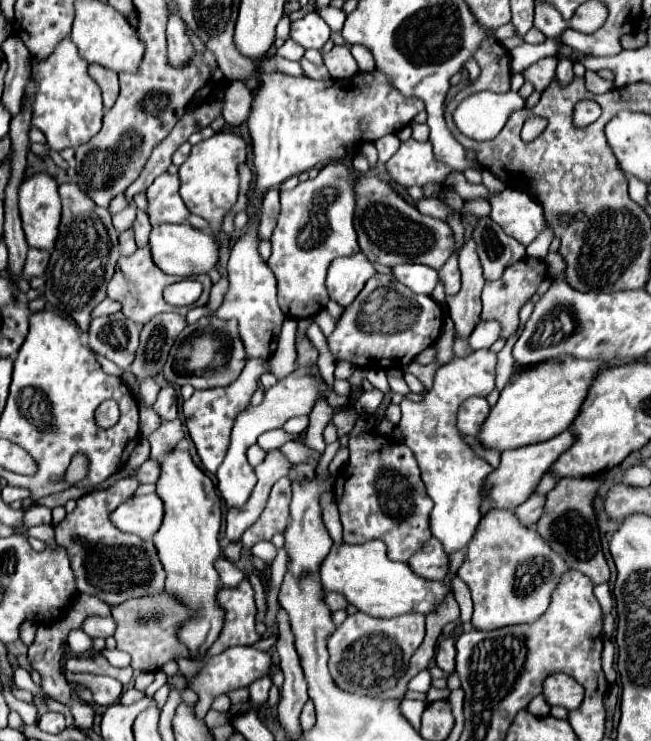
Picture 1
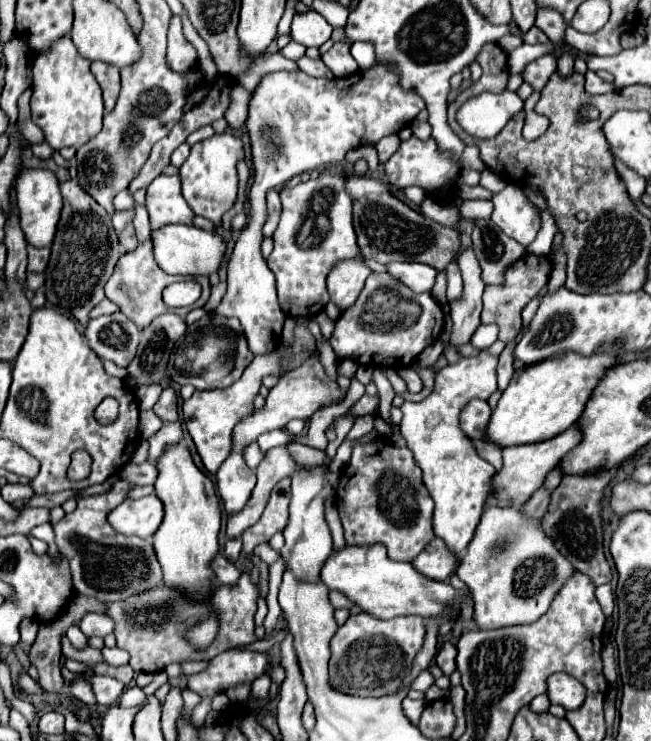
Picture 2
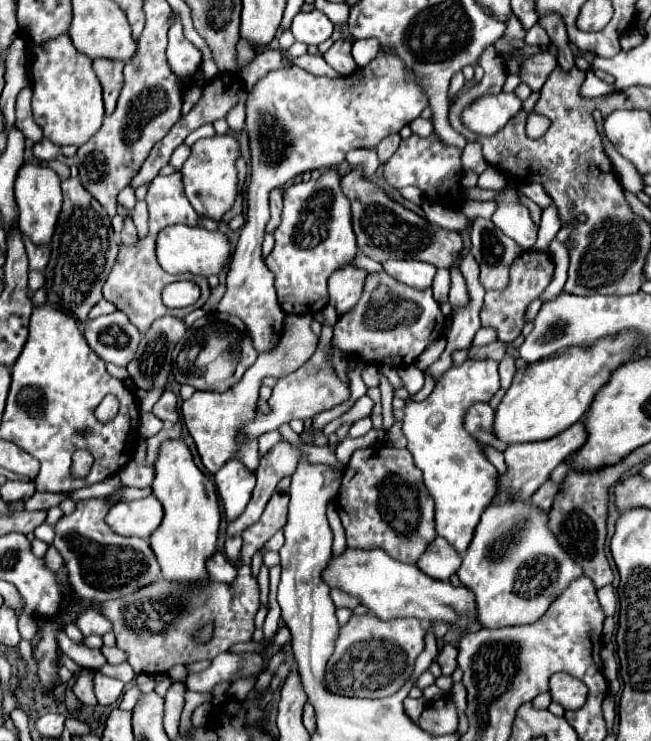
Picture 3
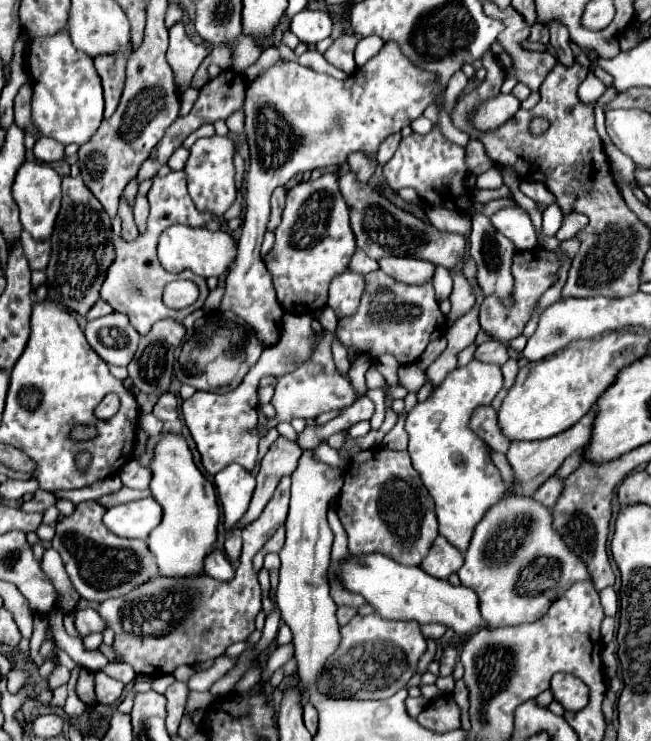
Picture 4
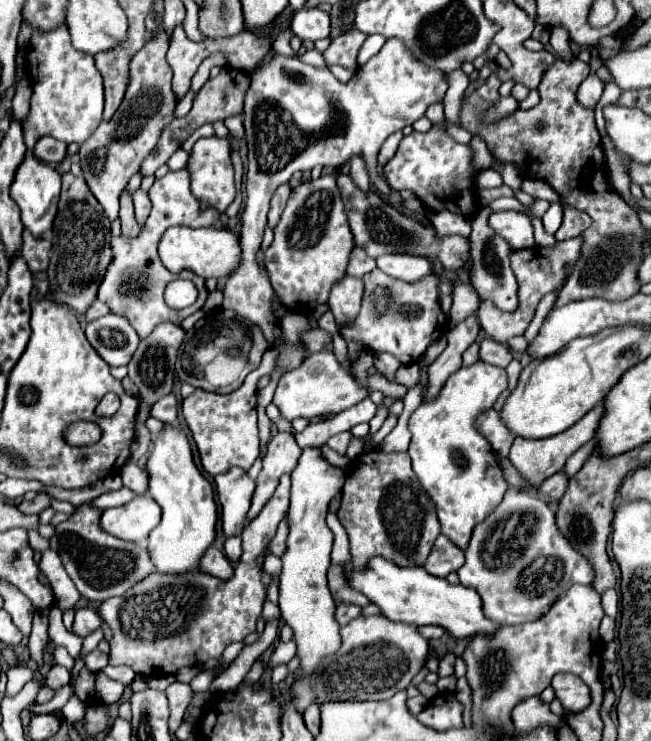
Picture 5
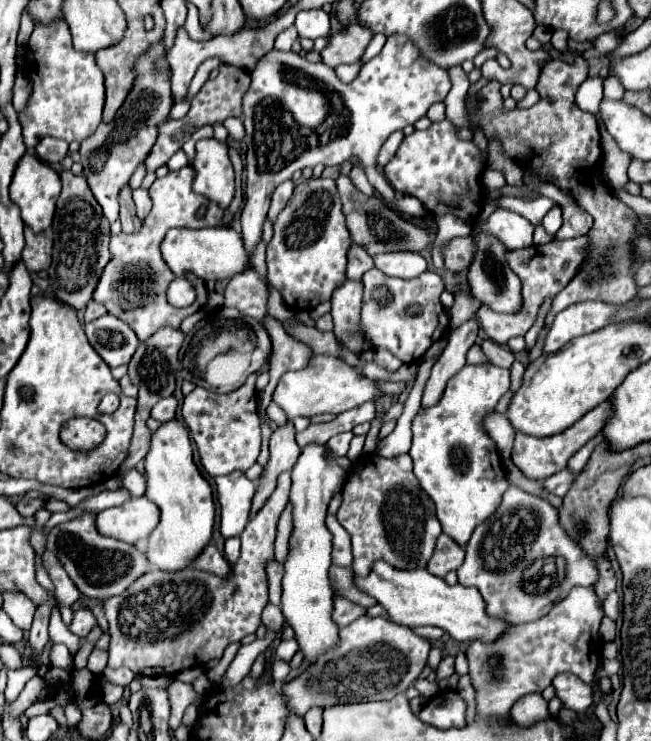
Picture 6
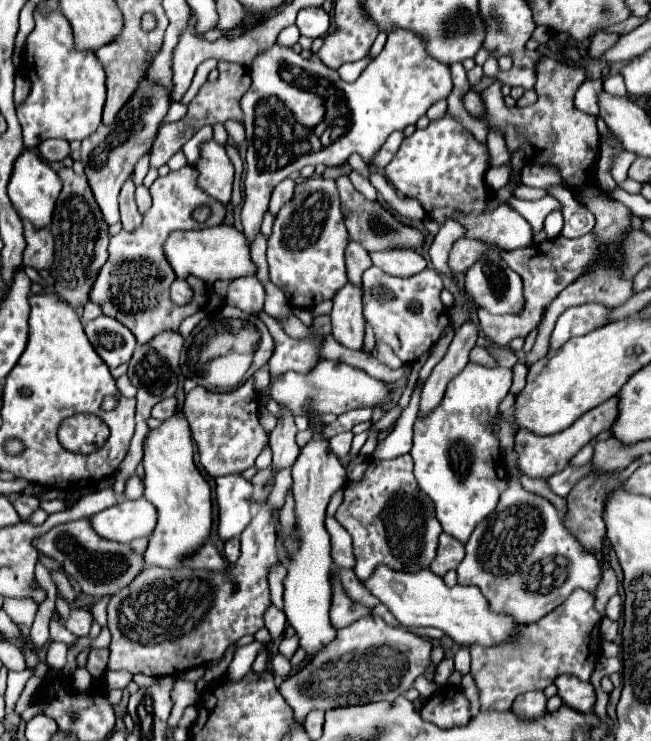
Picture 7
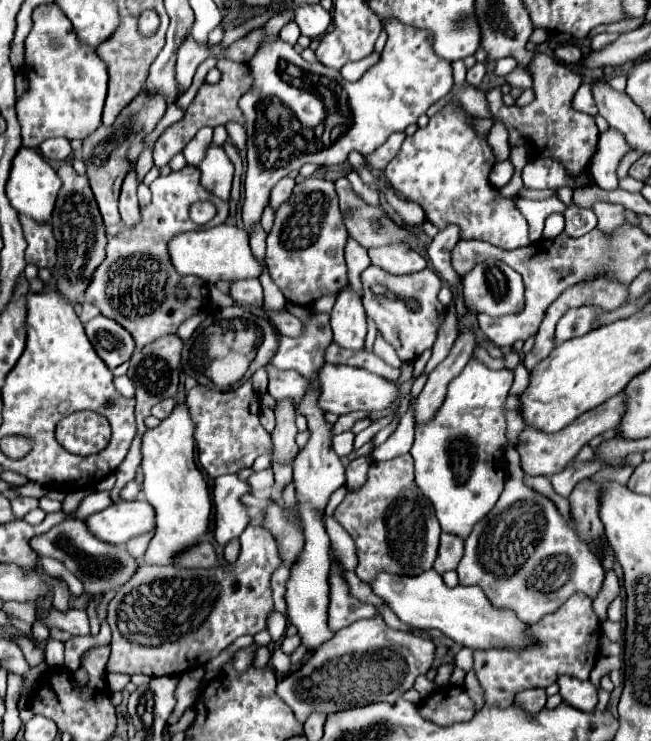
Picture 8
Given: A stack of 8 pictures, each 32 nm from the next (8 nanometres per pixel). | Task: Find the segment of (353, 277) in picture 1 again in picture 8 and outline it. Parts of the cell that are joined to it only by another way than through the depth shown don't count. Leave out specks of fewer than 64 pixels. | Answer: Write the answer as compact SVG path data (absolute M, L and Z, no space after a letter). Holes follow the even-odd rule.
M346 286L338 292L336 304L330 312L330 324L334 342L342 348L362 350L366 338L366 314L362 308L360 294Z

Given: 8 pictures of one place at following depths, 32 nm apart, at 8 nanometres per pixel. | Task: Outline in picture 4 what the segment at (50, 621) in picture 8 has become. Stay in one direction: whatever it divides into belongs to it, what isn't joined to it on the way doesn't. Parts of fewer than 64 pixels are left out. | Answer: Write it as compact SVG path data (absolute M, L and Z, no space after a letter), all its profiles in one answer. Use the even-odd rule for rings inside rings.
M94 608L76 610L74 624L76 624L76 630L80 632L80 636L88 636L92 632L104 632L108 628L108 622Z

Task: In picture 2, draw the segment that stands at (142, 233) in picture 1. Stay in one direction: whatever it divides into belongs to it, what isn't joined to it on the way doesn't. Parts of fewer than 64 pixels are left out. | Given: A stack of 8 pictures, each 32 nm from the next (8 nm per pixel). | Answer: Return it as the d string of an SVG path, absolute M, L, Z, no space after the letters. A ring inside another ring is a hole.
M136 204L136 218L134 218L134 228L136 228L136 238L138 242L146 242L150 238L150 222L148 222L148 212L144 206Z

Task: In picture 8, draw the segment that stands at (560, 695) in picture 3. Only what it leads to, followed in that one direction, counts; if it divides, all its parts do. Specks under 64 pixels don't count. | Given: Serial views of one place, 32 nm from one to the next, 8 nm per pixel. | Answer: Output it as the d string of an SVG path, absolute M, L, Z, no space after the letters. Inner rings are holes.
M560 676L558 678L560 696L566 704L582 710L582 712L594 712L598 702L598 692L592 686L592 682L582 682L572 676Z

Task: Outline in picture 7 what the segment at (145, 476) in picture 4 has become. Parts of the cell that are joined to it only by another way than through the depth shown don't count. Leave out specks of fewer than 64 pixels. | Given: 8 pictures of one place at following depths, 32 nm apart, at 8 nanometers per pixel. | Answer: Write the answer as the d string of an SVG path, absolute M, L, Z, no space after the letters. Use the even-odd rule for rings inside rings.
M132 474L128 480L126 480L126 498L140 498L142 492L144 492L144 480L138 476L138 474Z

